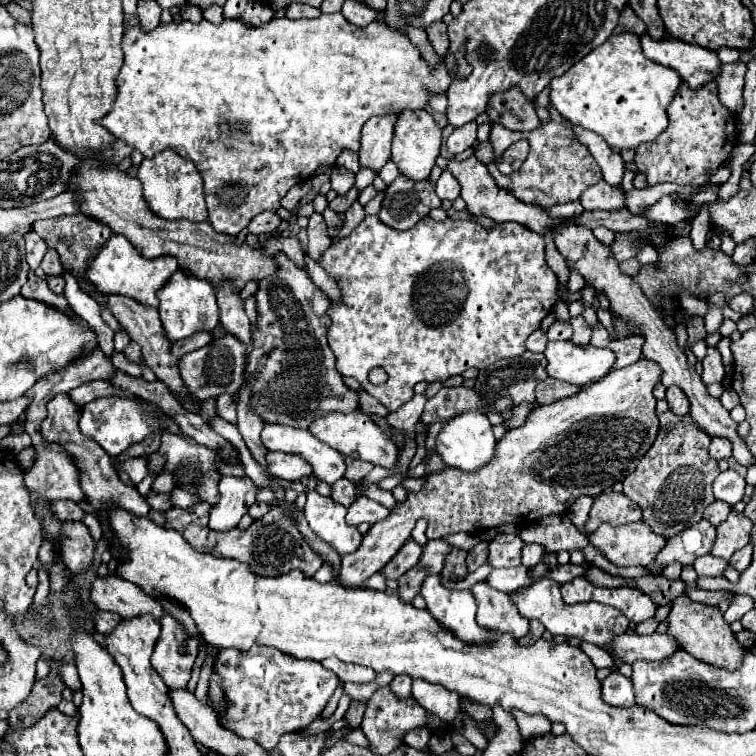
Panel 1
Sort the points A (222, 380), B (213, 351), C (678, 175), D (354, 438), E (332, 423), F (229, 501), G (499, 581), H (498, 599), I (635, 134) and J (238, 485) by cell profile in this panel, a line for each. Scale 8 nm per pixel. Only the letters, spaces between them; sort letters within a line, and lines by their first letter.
A B
C
D E
F J
G
H
I

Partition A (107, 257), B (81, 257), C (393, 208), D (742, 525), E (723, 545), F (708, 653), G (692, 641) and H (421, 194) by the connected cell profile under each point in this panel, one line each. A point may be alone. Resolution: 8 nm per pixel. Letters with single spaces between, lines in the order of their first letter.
A
B
C H
D E
F G

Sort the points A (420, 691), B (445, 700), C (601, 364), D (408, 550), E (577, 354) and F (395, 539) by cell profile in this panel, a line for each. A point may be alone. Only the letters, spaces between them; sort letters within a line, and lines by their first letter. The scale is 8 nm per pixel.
A B
C E
D
F

